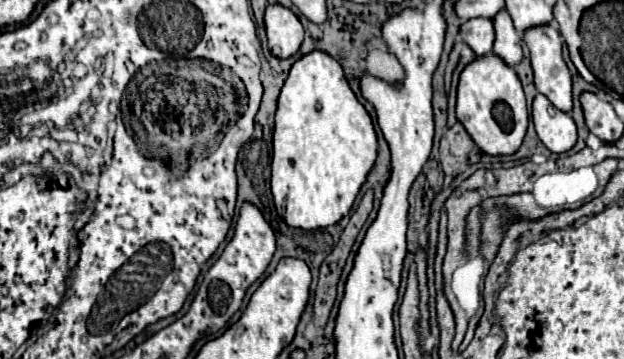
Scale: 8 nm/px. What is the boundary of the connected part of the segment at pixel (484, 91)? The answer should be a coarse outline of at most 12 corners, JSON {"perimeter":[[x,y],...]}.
{"perimeter":[[496,55],[460,75],[456,117],[482,153],[514,155],[530,119]]}

